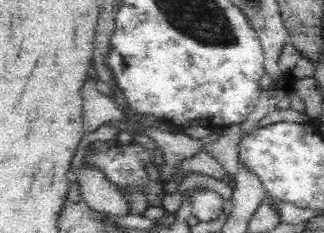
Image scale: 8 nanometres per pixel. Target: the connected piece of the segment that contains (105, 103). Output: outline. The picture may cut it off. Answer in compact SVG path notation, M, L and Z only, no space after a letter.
M93 74L87 77L82 85L83 97L83 129L86 132L94 132L100 126L106 126L107 122L124 121L123 112L108 96L98 92L96 79Z

